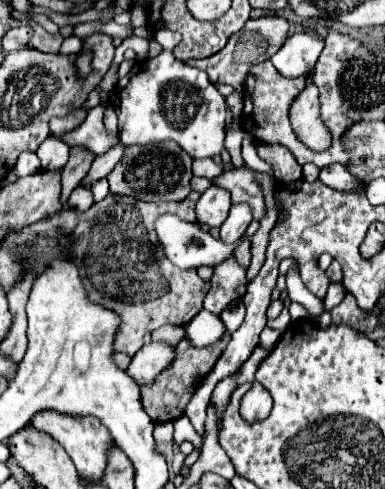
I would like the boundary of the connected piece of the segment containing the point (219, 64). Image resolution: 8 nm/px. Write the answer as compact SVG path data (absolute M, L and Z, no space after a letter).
M258 17L258 19L248 19L244 29L234 33L228 41L228 45L218 51L216 55L212 57L206 57L206 59L192 59L192 61L186 61L188 65L192 67L198 67L202 71L208 73L210 81L212 83L224 83L224 85L232 85L236 89L242 87L244 79L246 79L246 73L250 71L252 65L256 63L262 63L266 59L270 59L280 47L282 43L286 41L288 37L288 21L284 17Z

